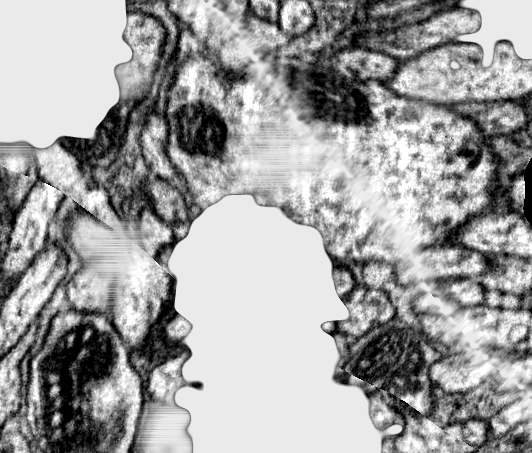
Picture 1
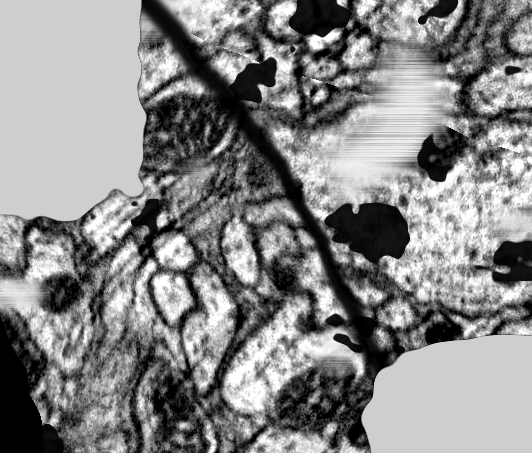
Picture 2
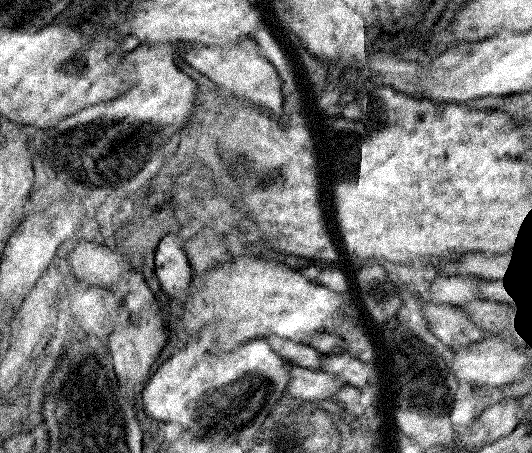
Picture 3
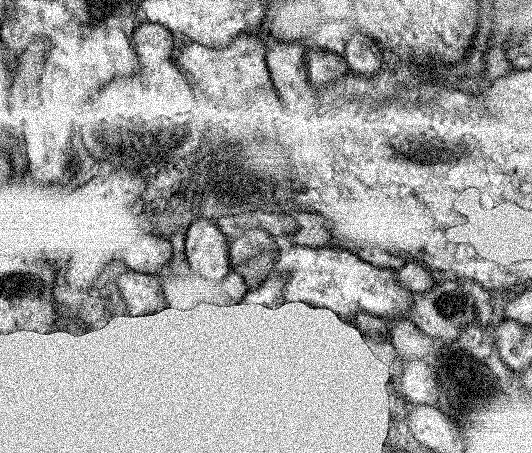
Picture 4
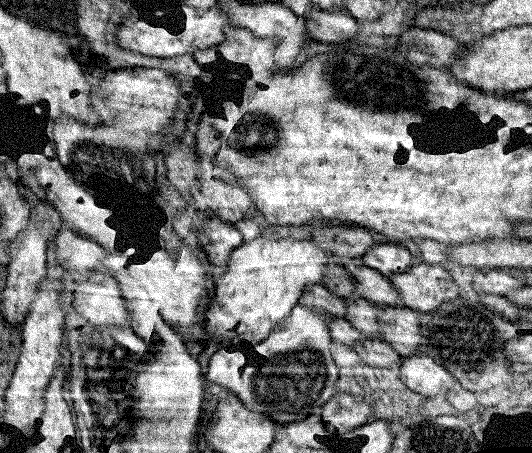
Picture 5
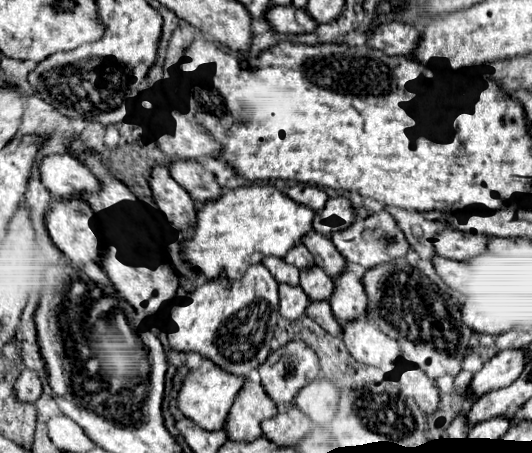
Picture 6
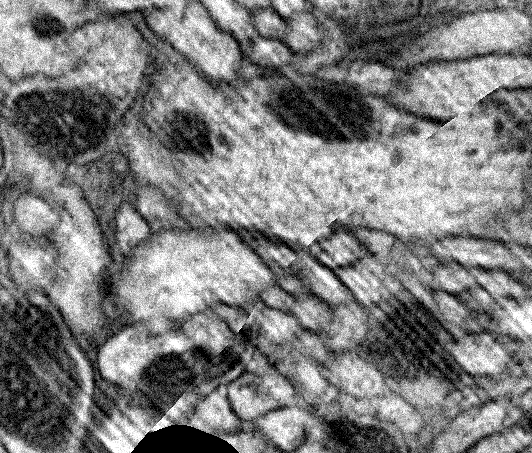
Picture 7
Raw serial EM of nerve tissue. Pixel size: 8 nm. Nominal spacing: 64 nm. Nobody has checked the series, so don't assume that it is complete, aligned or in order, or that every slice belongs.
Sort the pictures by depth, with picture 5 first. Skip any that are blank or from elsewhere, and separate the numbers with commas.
5, 1, 7, 6, 3, 2, 4

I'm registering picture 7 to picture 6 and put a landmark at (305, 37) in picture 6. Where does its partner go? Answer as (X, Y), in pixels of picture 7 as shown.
(285, 71)

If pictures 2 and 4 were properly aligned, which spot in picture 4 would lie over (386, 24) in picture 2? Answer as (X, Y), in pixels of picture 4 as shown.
(385, 25)

